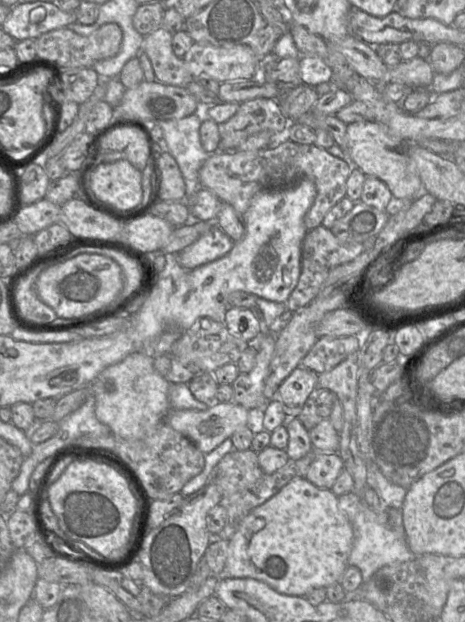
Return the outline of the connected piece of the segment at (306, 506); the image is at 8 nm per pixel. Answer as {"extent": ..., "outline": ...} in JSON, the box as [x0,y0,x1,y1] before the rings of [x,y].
{"extent":[224,477,353,597],"outline":[[[296,477],[240,522],[229,540],[224,576],[254,578],[281,594],[304,597],[315,588],[328,588],[341,581],[349,566],[353,542],[353,526],[340,509],[338,496],[331,489],[318,488],[306,477]]]}

